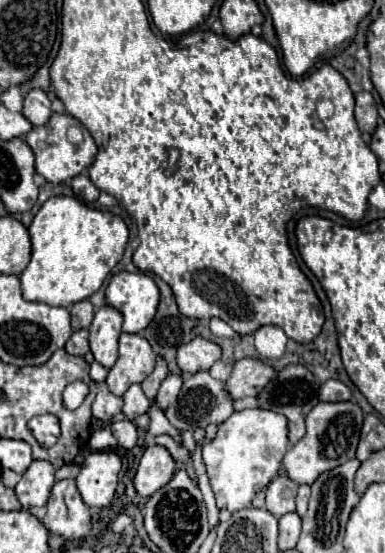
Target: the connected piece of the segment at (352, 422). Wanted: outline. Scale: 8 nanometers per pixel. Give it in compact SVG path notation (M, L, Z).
M319 402L307 414L305 426L307 434L297 444L293 444L283 458L283 468L287 476L297 484L313 484L323 472L329 472L355 456L363 426L363 412L355 402Z

